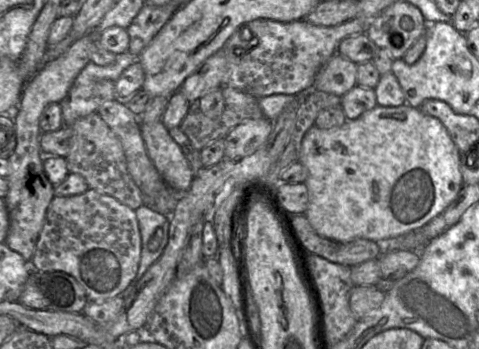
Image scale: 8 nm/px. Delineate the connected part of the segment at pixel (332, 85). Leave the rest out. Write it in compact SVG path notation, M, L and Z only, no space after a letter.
M335 53L318 71L313 89L342 97L357 85L357 64Z

